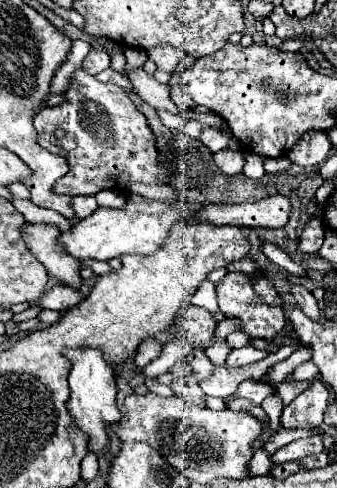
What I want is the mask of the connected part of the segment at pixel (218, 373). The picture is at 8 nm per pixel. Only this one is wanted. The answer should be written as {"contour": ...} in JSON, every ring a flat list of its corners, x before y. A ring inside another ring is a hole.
{"contour":[[282,346,276,354,270,354,268,358,264,358,260,362,246,364,246,366,238,366,238,368,228,368,226,364,214,366,212,376,200,380,200,388,208,396,218,396,218,398,230,396,236,392,236,388,242,380,248,380,248,378,258,380,272,364,284,360,284,356,288,356,288,352,292,352,292,346]]}

